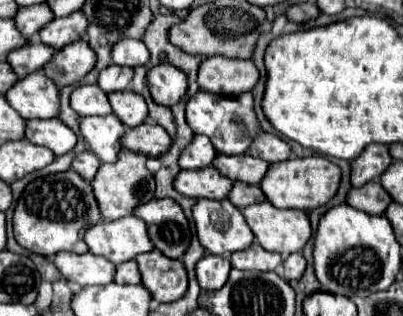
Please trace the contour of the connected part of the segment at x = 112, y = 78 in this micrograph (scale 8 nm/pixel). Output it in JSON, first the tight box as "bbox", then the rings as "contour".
{"bbox":[97,67,133,93],"contour":[[[107,67],[99,73],[99,81],[97,85],[105,91],[105,93],[115,93],[115,91],[125,91],[129,87],[133,79],[133,69],[131,67]]]}

